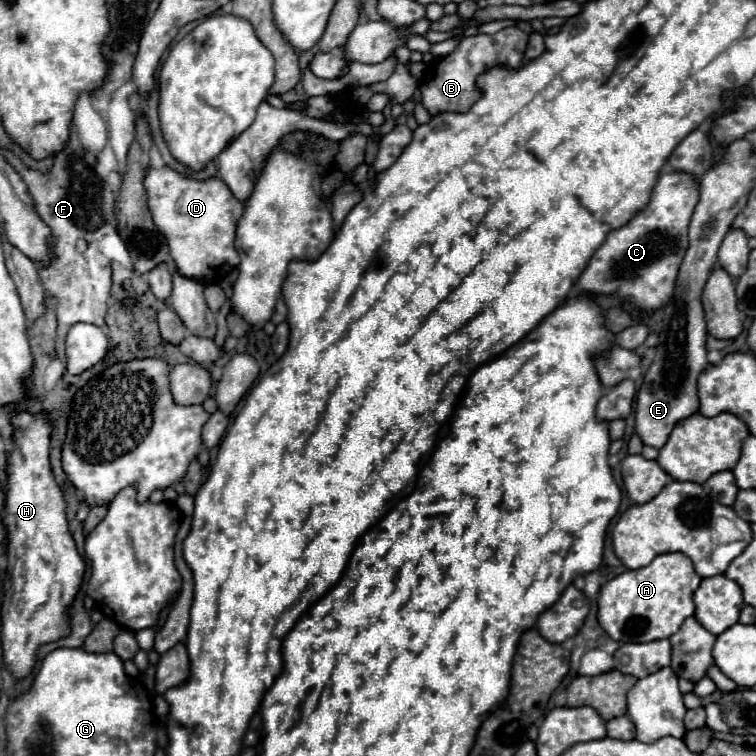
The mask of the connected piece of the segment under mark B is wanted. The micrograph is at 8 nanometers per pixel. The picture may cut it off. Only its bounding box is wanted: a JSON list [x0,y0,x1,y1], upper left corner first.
[421,28,529,116]

